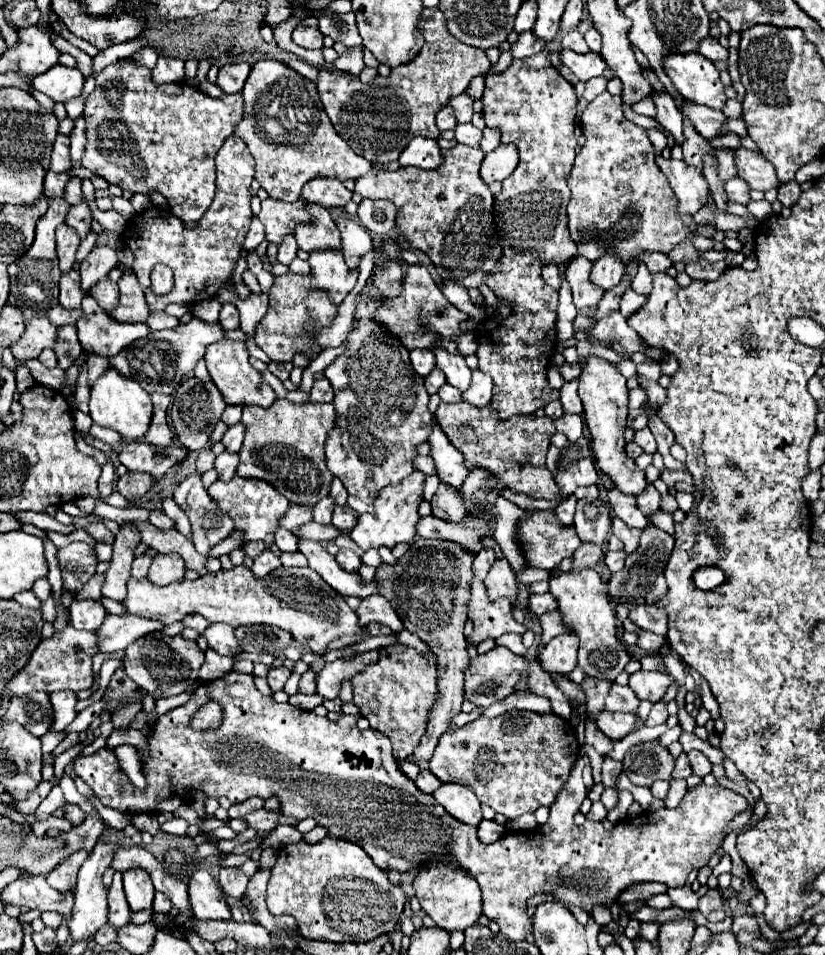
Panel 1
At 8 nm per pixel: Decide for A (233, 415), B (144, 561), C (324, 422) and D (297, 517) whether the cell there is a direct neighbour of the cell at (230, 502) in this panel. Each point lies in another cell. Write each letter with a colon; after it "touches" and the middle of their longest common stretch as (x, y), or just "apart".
A: apart
B: apart
C: touches (266, 482)
D: touches (283, 515)

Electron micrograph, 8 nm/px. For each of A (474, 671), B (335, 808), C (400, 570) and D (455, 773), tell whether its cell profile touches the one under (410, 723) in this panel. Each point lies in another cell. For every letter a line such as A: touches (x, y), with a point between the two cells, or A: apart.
A: apart
B: touches (389, 741)
C: touches (433, 704)
D: apart

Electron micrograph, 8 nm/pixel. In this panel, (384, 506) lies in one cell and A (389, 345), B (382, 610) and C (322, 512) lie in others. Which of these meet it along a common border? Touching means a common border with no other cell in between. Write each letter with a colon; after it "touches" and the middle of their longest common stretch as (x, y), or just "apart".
A: touches (382, 489)
B: apart
C: apart

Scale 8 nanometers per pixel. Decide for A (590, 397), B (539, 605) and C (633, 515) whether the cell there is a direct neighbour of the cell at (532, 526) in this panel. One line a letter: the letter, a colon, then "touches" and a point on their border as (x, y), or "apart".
A: apart
B: apart
C: apart

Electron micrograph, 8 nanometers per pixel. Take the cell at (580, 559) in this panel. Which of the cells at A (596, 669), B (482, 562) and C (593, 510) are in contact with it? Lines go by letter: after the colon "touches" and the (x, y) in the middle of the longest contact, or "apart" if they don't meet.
A: touches (582, 569)
B: apart
C: touches (593, 543)

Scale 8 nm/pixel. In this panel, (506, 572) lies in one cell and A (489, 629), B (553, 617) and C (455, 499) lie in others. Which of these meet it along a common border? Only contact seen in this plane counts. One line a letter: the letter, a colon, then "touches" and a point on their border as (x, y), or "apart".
A: touches (497, 598)
B: apart
C: apart

